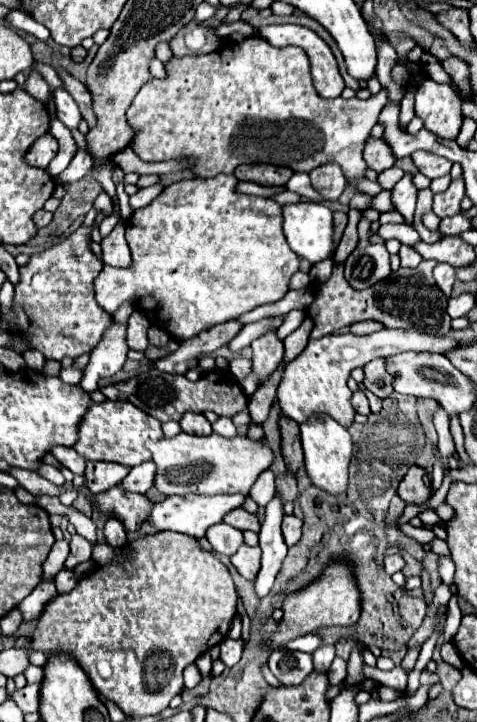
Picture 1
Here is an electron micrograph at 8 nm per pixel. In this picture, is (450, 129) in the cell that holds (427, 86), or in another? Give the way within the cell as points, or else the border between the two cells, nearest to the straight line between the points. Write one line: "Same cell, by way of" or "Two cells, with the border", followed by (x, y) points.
Same cell, by way of (451, 120)

